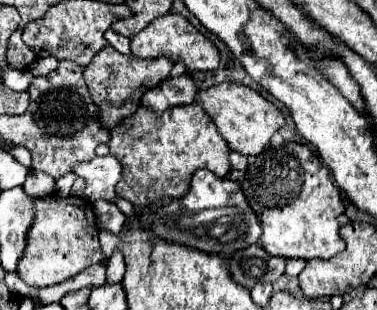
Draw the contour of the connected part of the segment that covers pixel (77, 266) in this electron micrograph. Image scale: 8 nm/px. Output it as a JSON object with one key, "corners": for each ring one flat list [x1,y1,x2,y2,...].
{"corners":[[46,196,36,202,36,222,28,232,26,254,18,264,18,278,30,286,50,286,74,278,90,266,106,266,98,244,98,224,92,202,82,196]]}

